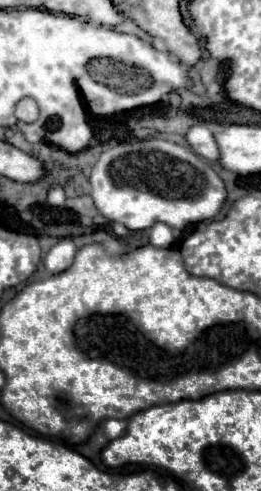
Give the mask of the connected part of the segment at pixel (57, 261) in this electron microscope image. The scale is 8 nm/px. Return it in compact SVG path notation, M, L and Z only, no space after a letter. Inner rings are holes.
M61 239L57 245L53 245L45 257L45 267L49 273L61 273L65 269L69 269L69 265L73 263L73 257L77 253L77 247L73 243L73 239Z

